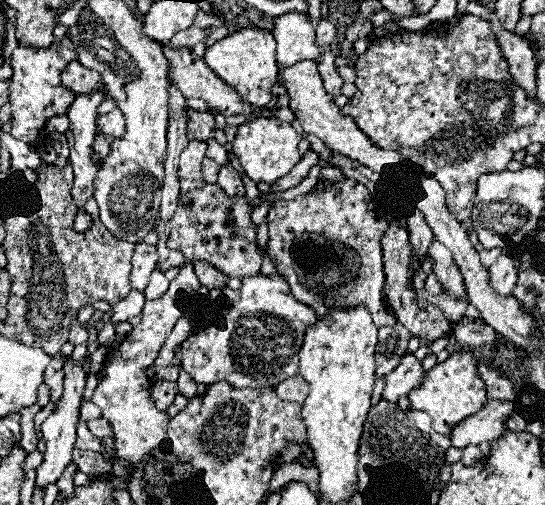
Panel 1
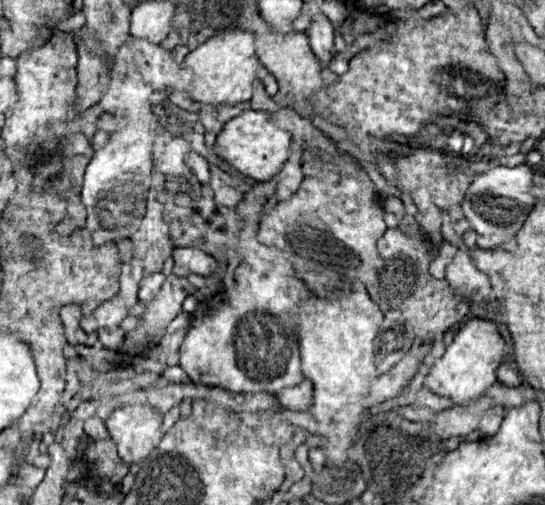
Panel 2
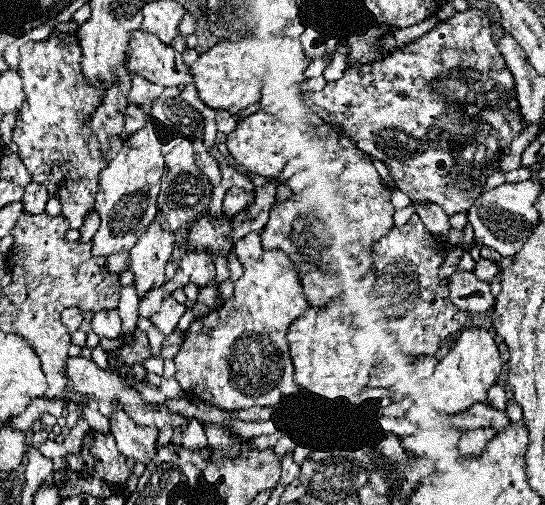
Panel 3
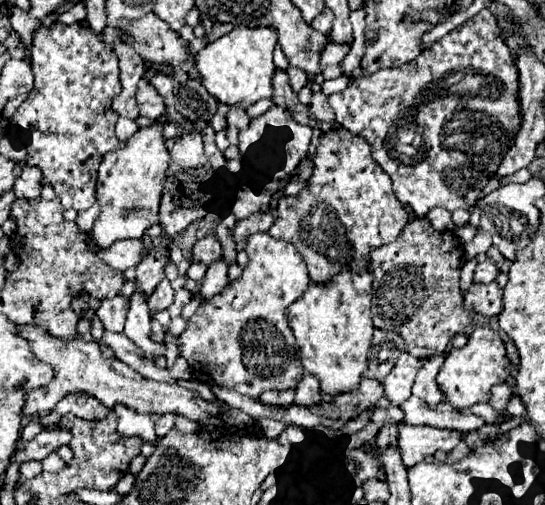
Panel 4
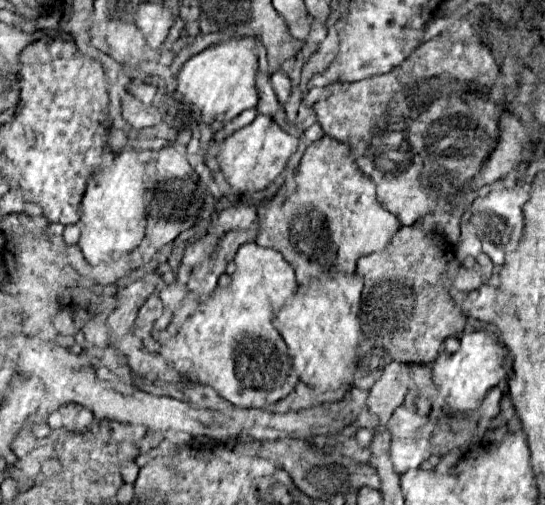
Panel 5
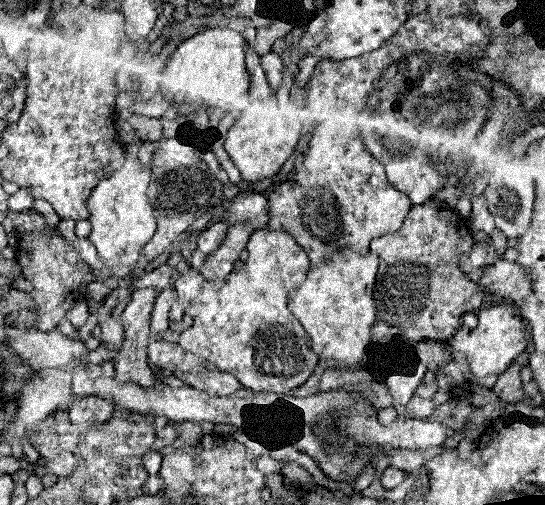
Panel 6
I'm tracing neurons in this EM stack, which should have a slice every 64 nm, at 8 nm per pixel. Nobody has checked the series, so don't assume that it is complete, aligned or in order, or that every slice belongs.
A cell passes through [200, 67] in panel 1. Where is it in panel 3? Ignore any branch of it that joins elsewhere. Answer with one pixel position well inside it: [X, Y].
[148, 57]

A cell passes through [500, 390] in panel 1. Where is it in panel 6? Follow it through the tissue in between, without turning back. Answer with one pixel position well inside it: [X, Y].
[509, 388]

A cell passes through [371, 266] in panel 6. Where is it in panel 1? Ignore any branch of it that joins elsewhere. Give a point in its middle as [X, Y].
[338, 358]

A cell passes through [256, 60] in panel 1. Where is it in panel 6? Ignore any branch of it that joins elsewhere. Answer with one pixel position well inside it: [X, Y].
[209, 68]

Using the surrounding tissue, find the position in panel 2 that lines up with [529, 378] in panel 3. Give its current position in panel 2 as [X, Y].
[537, 360]

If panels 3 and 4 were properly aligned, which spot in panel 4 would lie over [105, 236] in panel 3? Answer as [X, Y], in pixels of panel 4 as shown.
[111, 221]

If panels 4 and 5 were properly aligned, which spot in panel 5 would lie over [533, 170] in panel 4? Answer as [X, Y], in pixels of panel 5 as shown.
[520, 174]

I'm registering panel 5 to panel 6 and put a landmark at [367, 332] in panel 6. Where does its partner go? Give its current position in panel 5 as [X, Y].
[349, 351]

